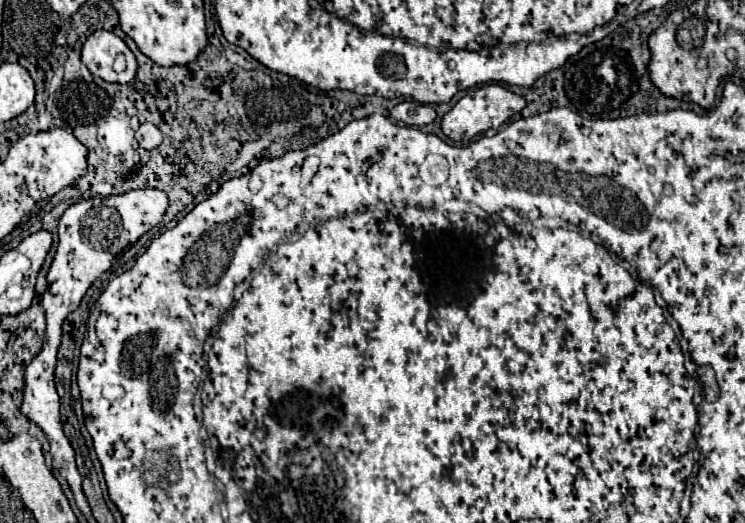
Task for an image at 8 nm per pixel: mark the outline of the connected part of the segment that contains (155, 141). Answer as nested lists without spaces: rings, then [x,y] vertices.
[[[144,123],[138,131],[136,131],[136,141],[138,141],[138,145],[140,147],[144,147],[144,149],[154,149],[154,147],[158,147],[160,143],[162,143],[162,133],[160,133],[160,129],[156,127],[156,125],[152,125],[152,123]]]

